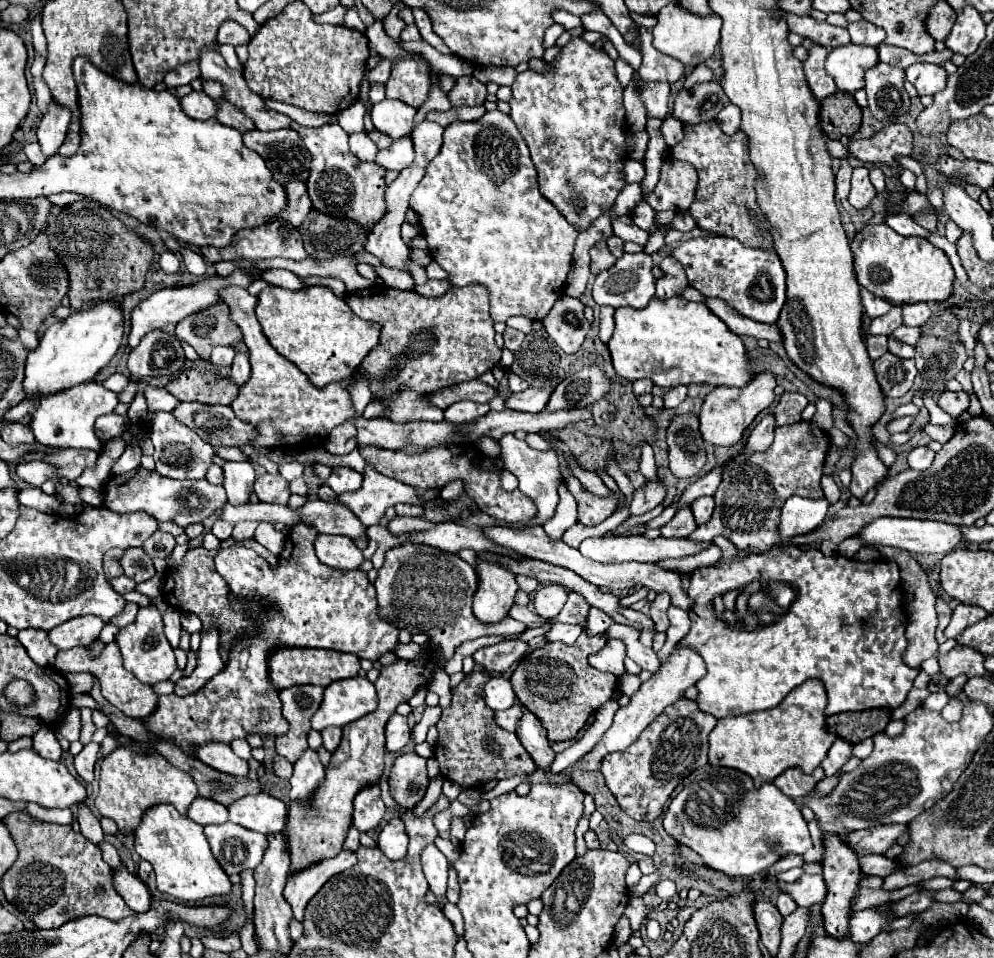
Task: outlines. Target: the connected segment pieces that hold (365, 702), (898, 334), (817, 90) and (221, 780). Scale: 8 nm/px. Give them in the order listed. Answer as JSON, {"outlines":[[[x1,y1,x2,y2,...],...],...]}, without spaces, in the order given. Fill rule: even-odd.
{"outlines":[[[355,676,337,680,325,688,323,702,311,718,313,730,321,732,325,726,347,726,377,708,377,692,373,682]],[[899,326,891,336,893,336,895,340,899,340,899,342,905,342,905,344,915,346,915,342,917,342,919,336,921,336,921,330,919,330,919,328,909,328,909,326]],[[813,44,809,48,809,56,803,62,803,70,805,70,805,78,807,84,815,96,815,100,823,100,827,96,831,96,833,92,837,92,837,86,833,82,833,78,829,78,829,72,825,70,825,58,827,58,827,48,821,44]],[[157,742,155,750,159,754,163,754,175,768,187,772,193,782,199,788,199,796,203,798,211,798,223,806,231,804,237,798,261,792,261,782,259,780,249,780,249,778,235,778,223,772,213,770,211,766,205,766,201,760,197,758,189,758,185,752,177,750,177,746,173,746,171,742]]]}

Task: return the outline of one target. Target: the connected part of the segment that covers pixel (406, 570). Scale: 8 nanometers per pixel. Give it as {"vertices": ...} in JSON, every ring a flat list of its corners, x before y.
{"vertices":[[405,544,389,550,385,554,385,564,379,570,379,576,373,586,377,590,379,616,385,622,397,626,399,630,409,630,411,634,427,634,433,640,437,668,433,670,427,688,439,694,441,708,447,708,451,704,451,686,449,674,445,672,445,662,455,654,455,648,459,644,481,636,507,636,527,630,525,624,509,616,503,622,491,626,477,622,471,612,473,596,479,586,477,572,457,554,443,552,431,546]]}

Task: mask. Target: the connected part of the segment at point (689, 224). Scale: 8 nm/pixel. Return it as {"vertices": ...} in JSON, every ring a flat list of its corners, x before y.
{"vertices":[[679,212,677,216,675,216,675,220,671,222,671,226,673,228,677,228,677,230,681,230,681,232,689,232,691,228,695,228,695,220,689,216,689,212]]}

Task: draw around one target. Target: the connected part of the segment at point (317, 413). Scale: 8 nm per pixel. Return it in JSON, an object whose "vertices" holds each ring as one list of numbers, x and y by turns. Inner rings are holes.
{"vertices":[[231,286,221,290,221,300,231,308,231,318,241,328,245,346,249,348,251,378,241,386,239,396,231,408,241,420,253,424,259,430,259,438,253,442,253,446,283,448,297,442,325,440,335,426,353,416,353,404,343,384,333,382,317,388,297,366,273,350,259,326,259,320,255,318,257,296,251,296,245,288]]}

